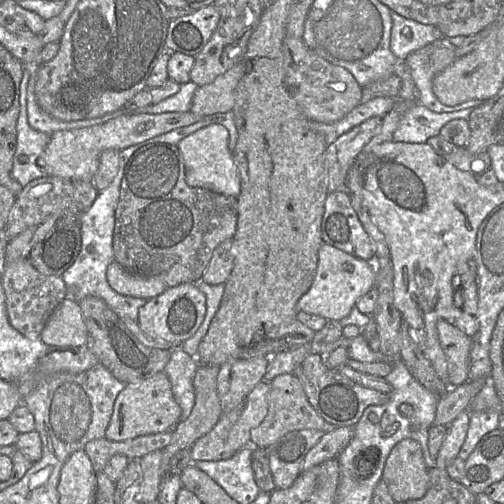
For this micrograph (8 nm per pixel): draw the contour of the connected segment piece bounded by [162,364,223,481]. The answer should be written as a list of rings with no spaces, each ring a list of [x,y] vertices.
[[[199,364],[193,380],[195,404],[188,418],[171,430],[170,443],[162,449],[162,481],[168,477],[168,464],[172,457],[207,434],[223,414],[217,392],[219,370],[216,365]]]

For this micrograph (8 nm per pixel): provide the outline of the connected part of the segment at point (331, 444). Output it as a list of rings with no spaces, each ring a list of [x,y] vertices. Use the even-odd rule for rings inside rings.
[[[342,426],[325,433],[318,443],[307,453],[301,466],[305,472],[327,461],[335,459],[348,446],[354,435],[354,427]]]

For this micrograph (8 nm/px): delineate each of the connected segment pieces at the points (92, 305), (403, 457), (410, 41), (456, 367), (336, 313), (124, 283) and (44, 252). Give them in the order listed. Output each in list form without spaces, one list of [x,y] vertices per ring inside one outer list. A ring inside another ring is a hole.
[[[86,296],[79,302],[87,329],[87,347],[116,379],[128,384],[164,371],[170,350],[151,348],[142,344],[125,326],[121,318],[100,298]]]
[[[404,439],[391,450],[382,480],[396,503],[418,500],[425,496],[429,487],[427,471],[420,444]]]
[[[391,11],[390,50],[398,60],[436,40],[445,38],[437,27],[425,25]]]
[[[445,320],[436,323],[440,345],[447,358],[447,383],[456,387],[468,380],[472,338]]]
[[[322,243],[318,250],[318,262],[310,288],[297,302],[297,312],[322,316],[326,320],[346,317],[360,297],[375,286],[375,266],[371,261],[348,254],[330,244]]]
[[[116,261],[108,265],[106,278],[117,293],[147,300],[160,295],[167,288],[159,277],[131,272]]]
[[[79,216],[59,218],[32,248],[28,260],[44,275],[62,276],[78,257],[81,249]]]

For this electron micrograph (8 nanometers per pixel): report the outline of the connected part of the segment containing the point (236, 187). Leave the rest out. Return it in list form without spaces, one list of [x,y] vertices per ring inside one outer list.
[[[210,124],[198,129],[177,144],[184,165],[186,183],[191,187],[205,188],[237,198],[240,193],[240,179],[232,152],[228,147],[228,131],[219,124]]]

